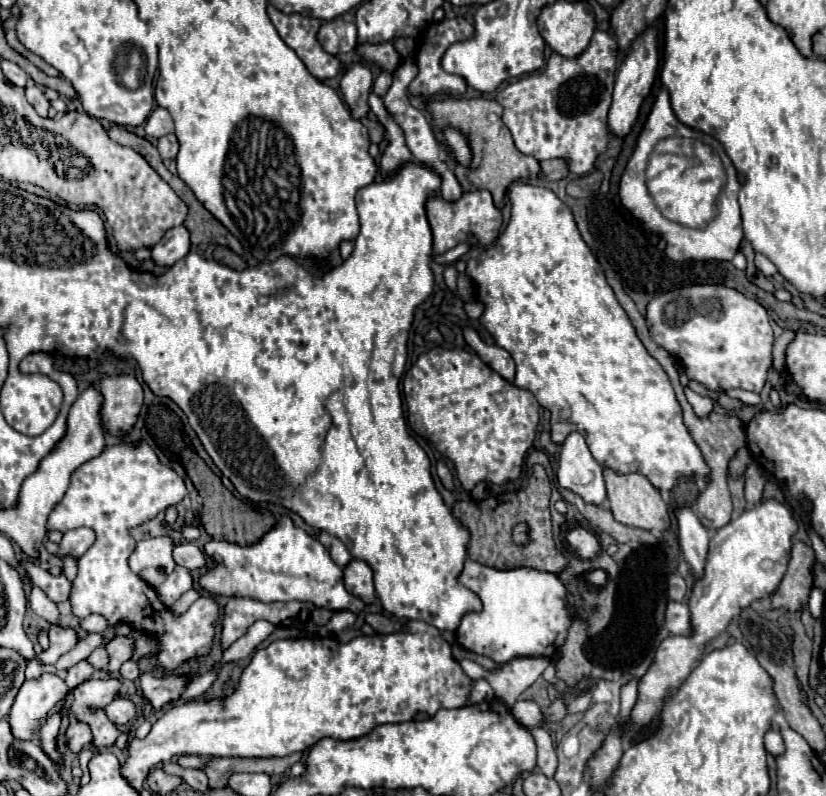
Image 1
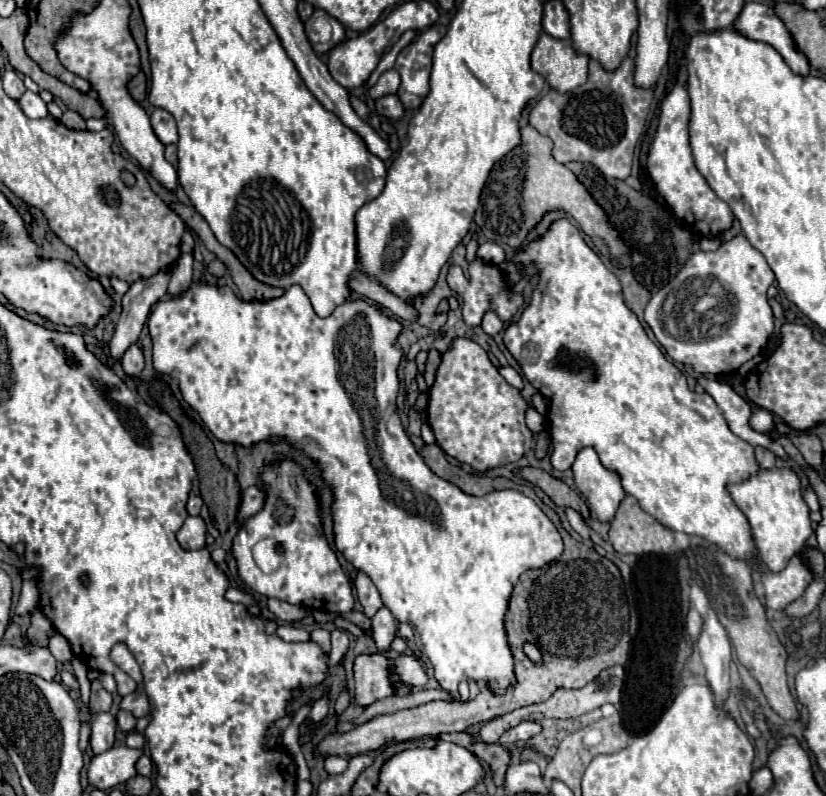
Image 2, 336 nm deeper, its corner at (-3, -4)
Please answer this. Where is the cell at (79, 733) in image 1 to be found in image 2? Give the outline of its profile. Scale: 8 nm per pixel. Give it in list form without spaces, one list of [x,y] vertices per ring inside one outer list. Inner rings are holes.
[[[96,678],[92,680],[92,692],[90,692],[90,714],[98,714],[98,712],[108,712],[112,706],[112,696],[108,690],[104,690],[102,682]]]

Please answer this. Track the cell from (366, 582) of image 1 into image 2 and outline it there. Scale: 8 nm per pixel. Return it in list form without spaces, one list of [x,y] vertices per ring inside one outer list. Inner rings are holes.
[[[382,606],[374,616],[372,616],[372,632],[374,632],[374,640],[380,652],[390,650],[390,642],[394,640],[394,632],[396,632],[396,618],[392,616],[392,612]]]

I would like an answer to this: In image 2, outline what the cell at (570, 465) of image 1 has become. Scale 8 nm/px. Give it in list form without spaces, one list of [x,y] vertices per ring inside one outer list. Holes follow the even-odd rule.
[[[582,448],[578,452],[572,472],[576,488],[590,504],[590,510],[602,522],[610,522],[622,498],[626,496],[616,472],[606,470],[592,448]]]

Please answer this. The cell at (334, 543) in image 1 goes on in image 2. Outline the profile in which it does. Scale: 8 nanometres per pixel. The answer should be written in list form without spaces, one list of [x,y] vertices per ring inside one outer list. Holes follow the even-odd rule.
[[[356,572],[356,578],[354,578],[354,586],[356,586],[356,592],[358,592],[358,600],[364,608],[364,614],[368,618],[374,616],[376,608],[382,606],[382,600],[380,600],[380,594],[376,590],[376,586],[372,584],[372,580],[364,574],[364,572]]]

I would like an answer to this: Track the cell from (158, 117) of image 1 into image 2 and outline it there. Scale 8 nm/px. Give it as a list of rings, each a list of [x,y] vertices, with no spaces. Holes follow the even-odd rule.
[[[158,108],[158,110],[154,110],[150,120],[152,120],[152,128],[154,128],[154,132],[162,144],[176,144],[178,142],[176,120],[172,114]]]

